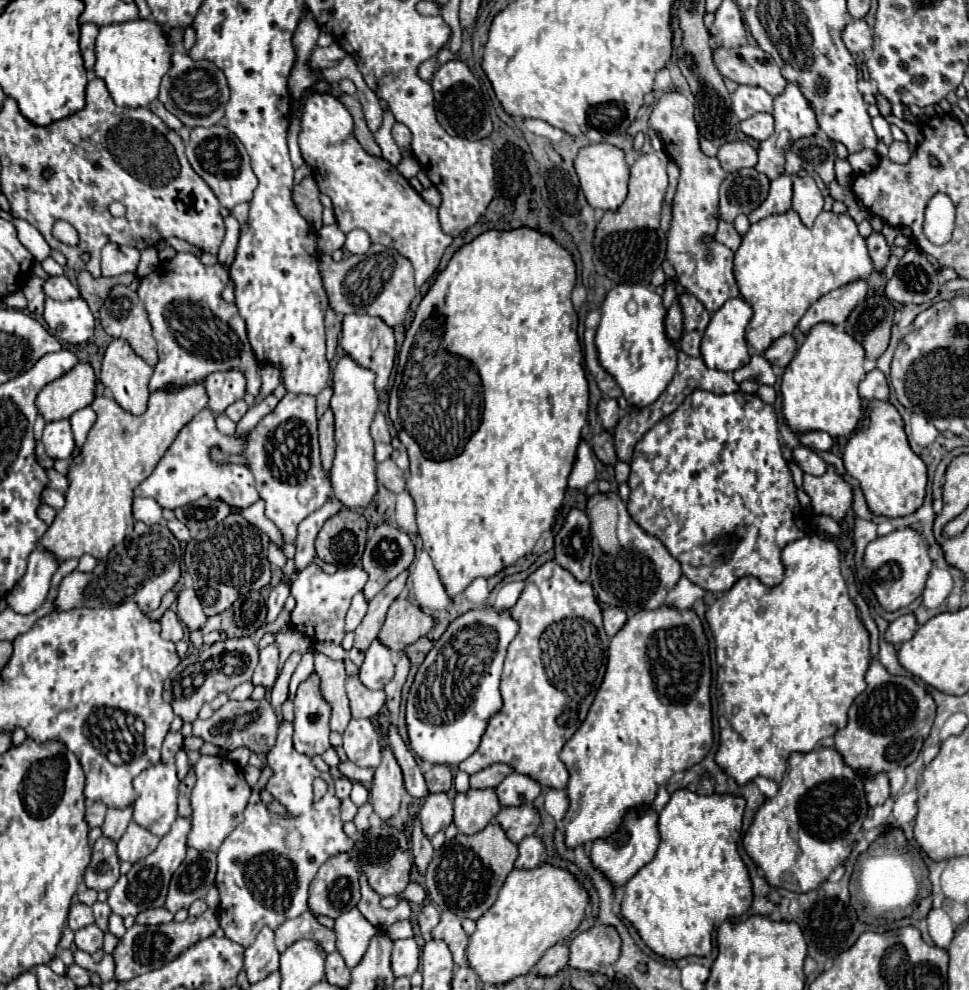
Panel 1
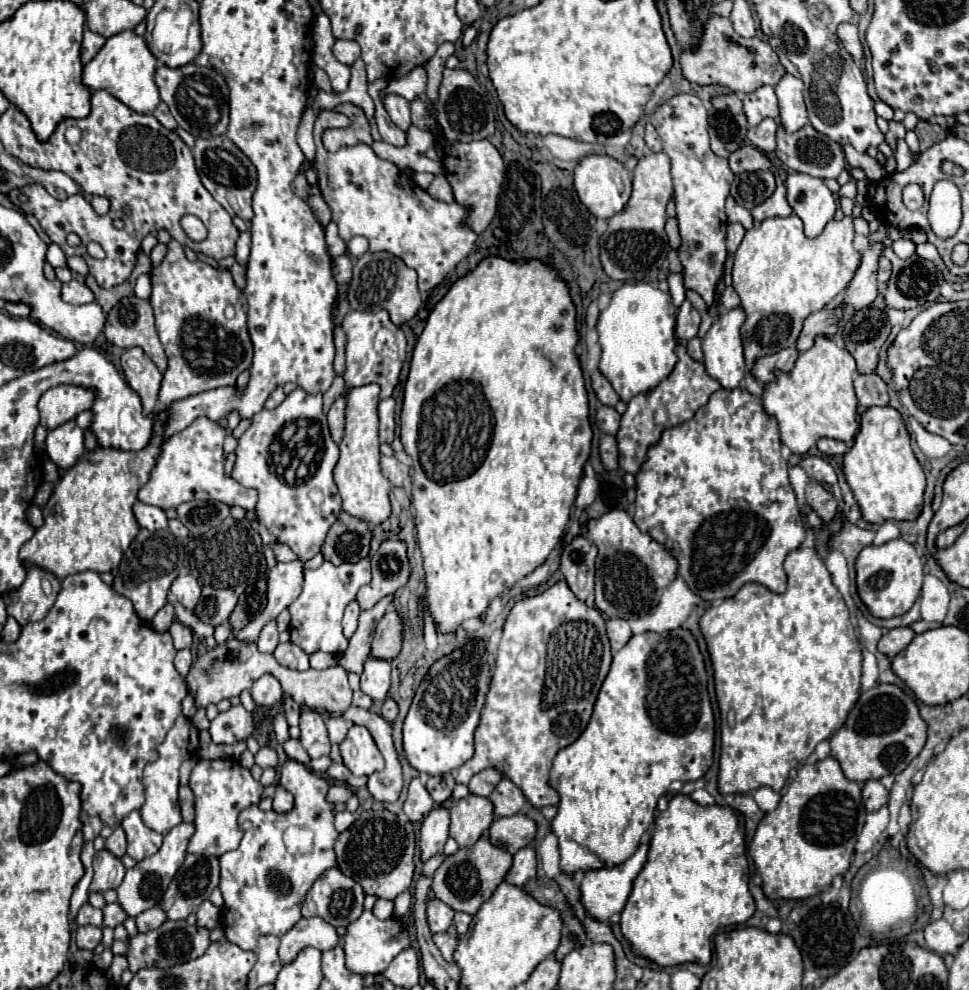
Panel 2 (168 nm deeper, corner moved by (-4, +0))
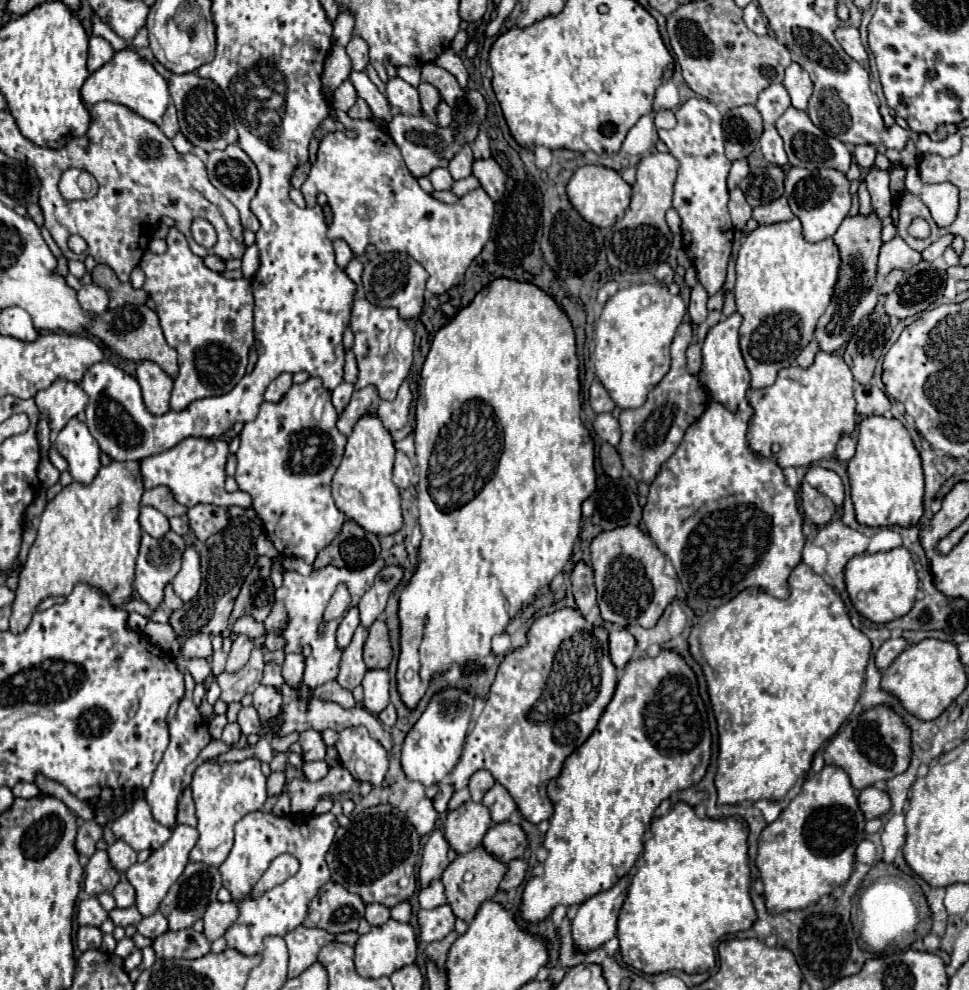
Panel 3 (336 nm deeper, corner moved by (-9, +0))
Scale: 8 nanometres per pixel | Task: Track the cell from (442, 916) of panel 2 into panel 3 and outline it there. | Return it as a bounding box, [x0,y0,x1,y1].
[418,904,454,942]

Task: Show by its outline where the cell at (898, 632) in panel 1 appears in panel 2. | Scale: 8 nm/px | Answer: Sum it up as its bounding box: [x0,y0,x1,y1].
[879,626,915,658]

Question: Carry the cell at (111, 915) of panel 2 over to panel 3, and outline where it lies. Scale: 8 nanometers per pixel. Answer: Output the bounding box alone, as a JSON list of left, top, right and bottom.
[110,906,142,926]

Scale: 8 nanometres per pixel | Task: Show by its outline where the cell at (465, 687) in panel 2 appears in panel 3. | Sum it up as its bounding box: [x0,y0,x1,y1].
[400,688,474,788]

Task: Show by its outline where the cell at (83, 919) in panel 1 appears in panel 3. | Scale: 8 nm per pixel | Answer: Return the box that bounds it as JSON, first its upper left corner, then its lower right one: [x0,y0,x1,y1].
[78,898,108,926]

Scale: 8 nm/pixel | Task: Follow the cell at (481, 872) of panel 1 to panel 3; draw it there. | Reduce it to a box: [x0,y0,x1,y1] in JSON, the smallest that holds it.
[442,846,508,922]

